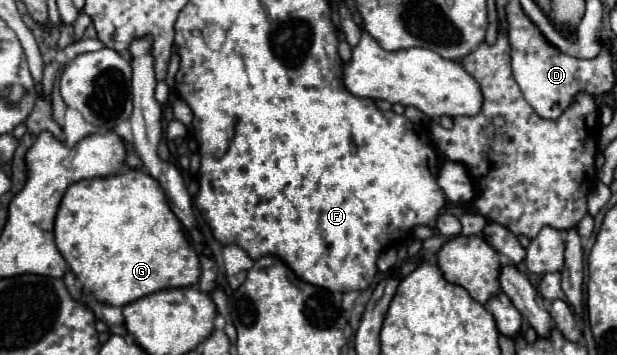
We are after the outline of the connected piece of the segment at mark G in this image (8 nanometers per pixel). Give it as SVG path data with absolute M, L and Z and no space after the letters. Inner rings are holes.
M140 169L70 185L56 215L54 235L82 287L108 305L124 307L160 289L190 287L202 273L198 251L170 211L160 183Z

